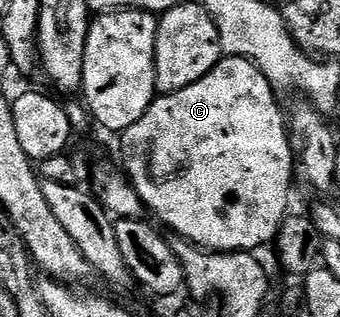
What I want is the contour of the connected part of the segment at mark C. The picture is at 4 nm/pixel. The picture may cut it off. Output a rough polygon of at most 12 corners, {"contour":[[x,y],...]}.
{"contour":[[244,57],[123,130],[131,185],[172,234],[259,251],[297,157]]}

